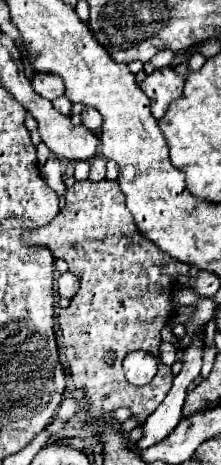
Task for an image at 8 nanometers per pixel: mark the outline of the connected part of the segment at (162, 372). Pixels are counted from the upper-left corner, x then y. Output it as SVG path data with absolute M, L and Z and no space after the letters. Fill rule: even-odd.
M82 180L76 182L72 188L66 190L66 204L60 210L60 214L48 224L48 226L30 229L22 232L24 244L38 244L52 250L54 258L62 258L68 262L68 270L80 278L80 290L70 300L66 308L62 308L56 316L60 338L58 348L68 364L68 376L78 392L82 392L88 412L88 424L96 424L102 418L110 416L116 408L128 408L132 410L132 418L144 422L164 400L168 394L168 388L172 386L174 374L172 368L166 366L160 360L160 330L170 324L172 318L172 296L170 290L174 288L176 280L180 276L188 274L188 264L172 260L170 256L162 254L156 244L150 240L144 240L140 232L136 232L136 226L132 224L132 214L126 210L124 194L120 192L116 180ZM130 350L148 350L158 360L158 374L154 380L146 386L130 386L122 374L122 358ZM114 352L114 362L108 360L108 354Z

